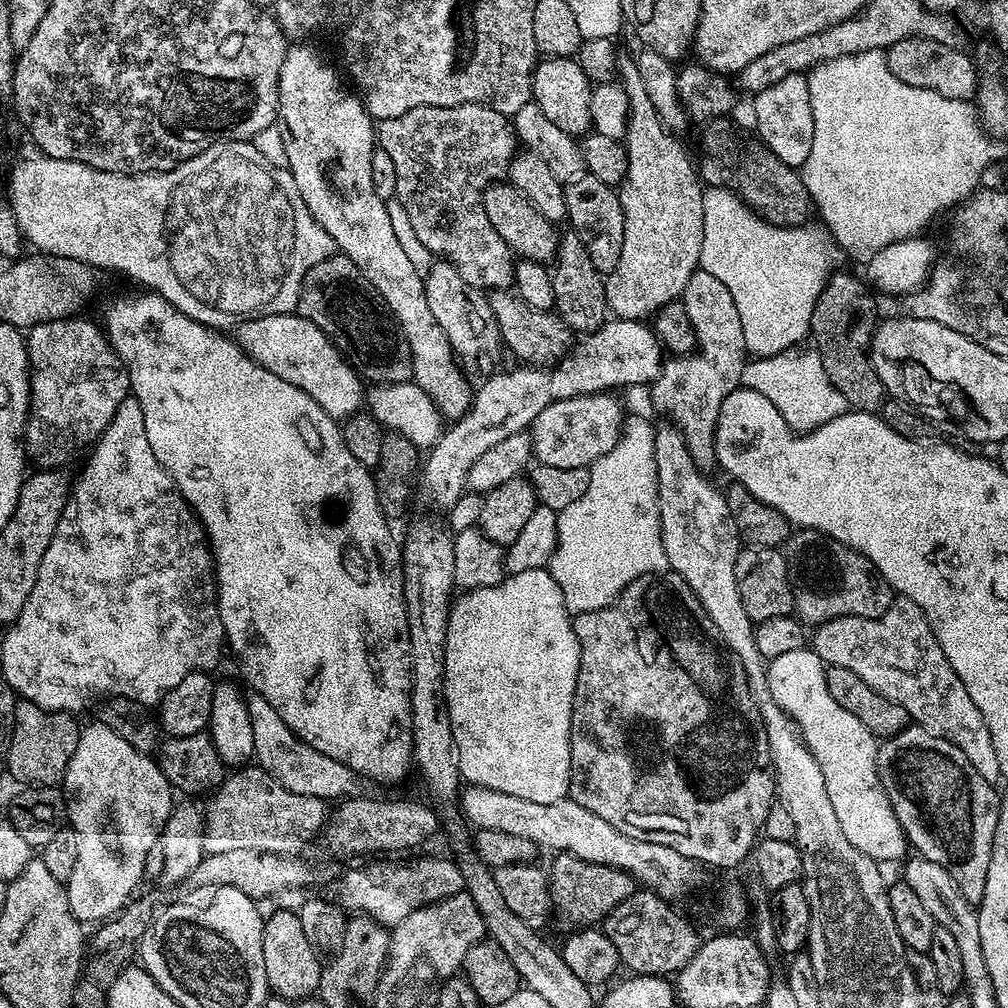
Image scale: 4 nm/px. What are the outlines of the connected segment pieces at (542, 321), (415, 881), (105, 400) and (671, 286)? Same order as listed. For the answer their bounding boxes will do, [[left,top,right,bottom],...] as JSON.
[[488,290,574,366],[335,860,464,926],[24,318,130,470],[605,55,704,321]]

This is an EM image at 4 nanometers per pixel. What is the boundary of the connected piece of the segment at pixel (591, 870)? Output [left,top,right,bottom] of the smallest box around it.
[550,852,638,926]

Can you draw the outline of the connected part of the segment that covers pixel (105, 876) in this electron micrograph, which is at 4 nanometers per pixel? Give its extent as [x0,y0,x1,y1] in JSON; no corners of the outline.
[62,722,174,925]

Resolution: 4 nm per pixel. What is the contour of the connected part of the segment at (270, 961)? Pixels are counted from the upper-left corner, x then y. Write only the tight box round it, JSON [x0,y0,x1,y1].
[262,908,322,1000]

